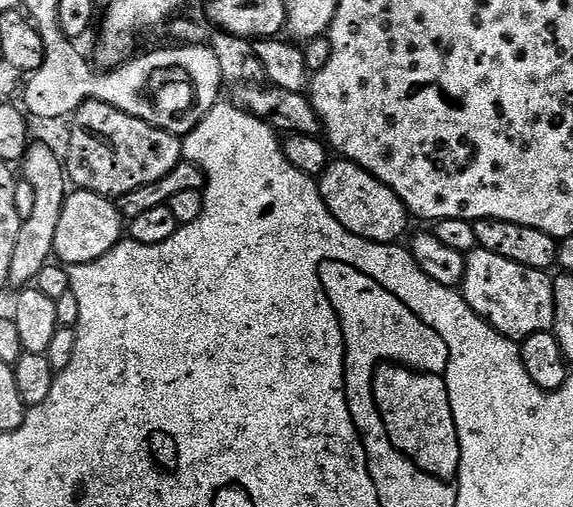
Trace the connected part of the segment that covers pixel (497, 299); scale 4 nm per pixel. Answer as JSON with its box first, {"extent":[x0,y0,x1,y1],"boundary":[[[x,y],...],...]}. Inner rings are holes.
{"extent":[462,249,554,341],"boundary":[[[477,249],[466,256],[462,294],[470,309],[507,339],[523,341],[534,333],[552,331],[554,289],[548,271],[530,269],[518,265],[518,261],[506,261],[506,257],[498,257],[498,253]]]}

